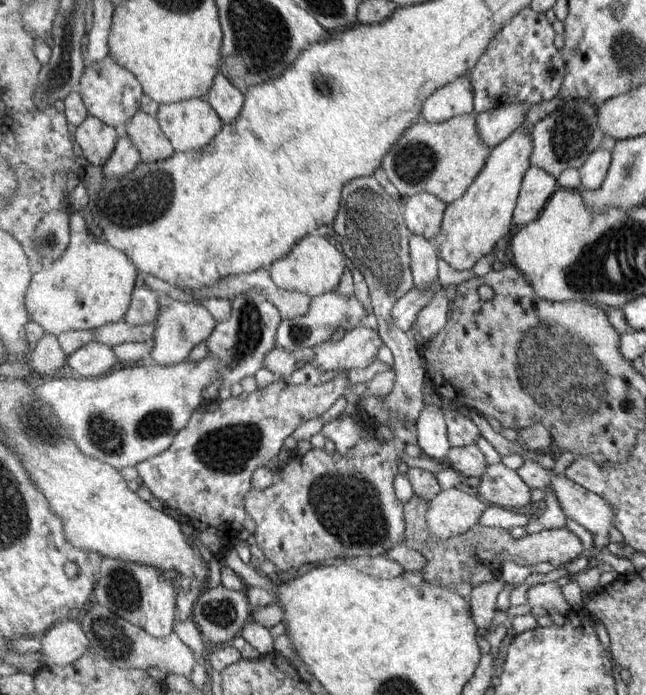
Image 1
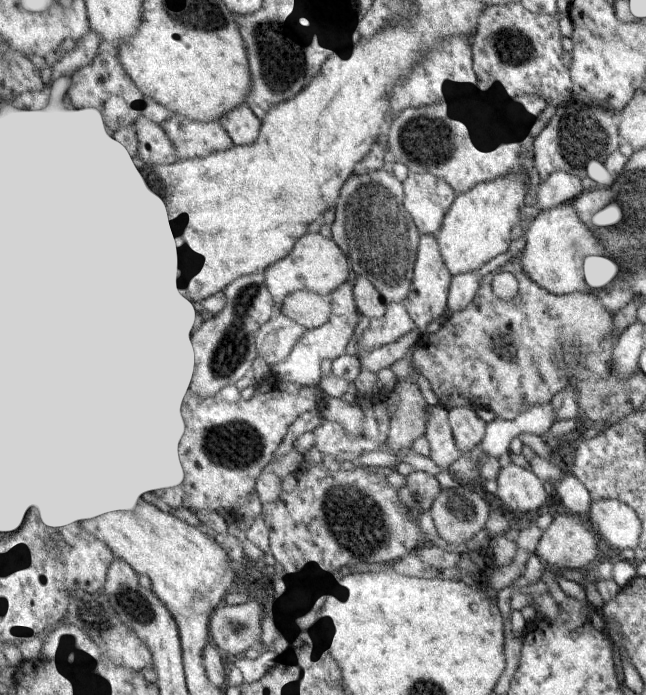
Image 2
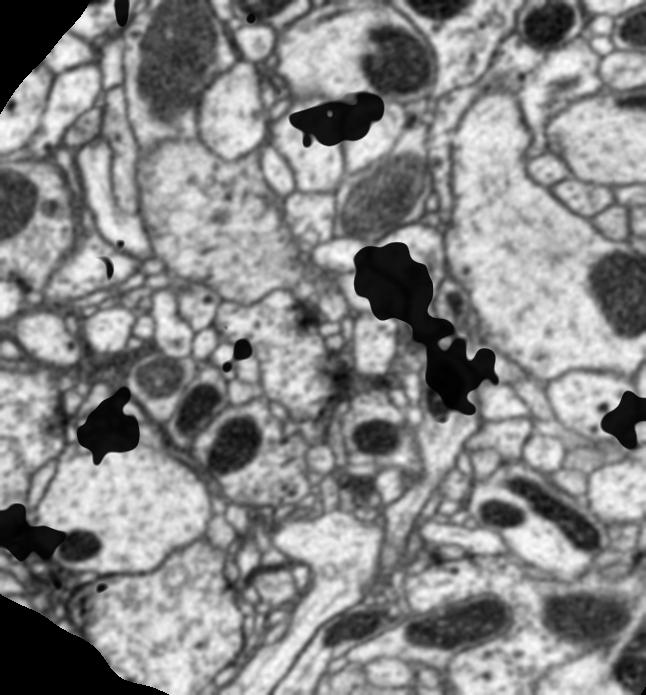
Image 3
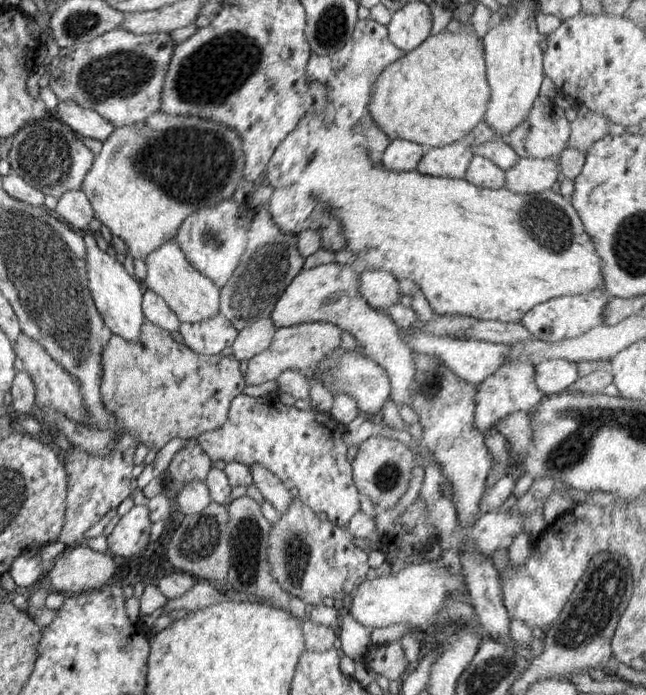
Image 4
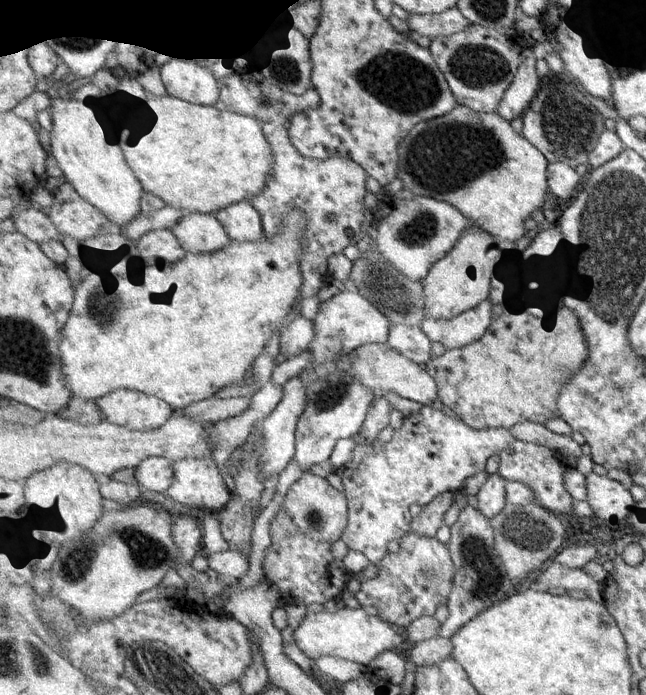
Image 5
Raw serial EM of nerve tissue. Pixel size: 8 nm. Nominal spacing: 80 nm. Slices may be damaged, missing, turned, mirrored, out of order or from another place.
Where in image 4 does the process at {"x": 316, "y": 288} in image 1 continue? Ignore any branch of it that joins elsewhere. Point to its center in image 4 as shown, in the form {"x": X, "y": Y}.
{"x": 317, "y": 294}

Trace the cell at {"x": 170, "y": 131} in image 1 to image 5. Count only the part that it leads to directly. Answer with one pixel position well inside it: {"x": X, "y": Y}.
{"x": 198, "y": 232}

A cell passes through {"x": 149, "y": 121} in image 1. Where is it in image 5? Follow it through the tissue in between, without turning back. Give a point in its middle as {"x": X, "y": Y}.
{"x": 161, "y": 248}

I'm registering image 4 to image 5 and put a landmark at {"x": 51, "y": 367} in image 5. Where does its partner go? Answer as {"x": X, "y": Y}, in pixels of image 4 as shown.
{"x": 625, "y": 267}

